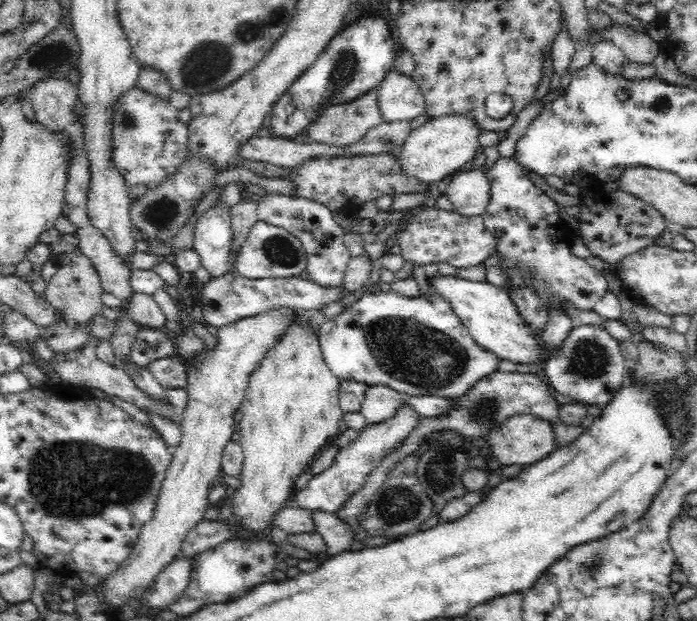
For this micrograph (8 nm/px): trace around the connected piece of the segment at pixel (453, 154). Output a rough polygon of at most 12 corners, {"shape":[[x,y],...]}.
{"shape":[[455,114],[406,135],[400,174],[430,184],[458,173],[479,128]]}

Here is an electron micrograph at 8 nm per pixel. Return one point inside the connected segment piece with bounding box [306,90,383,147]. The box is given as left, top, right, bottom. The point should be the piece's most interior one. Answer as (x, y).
(342, 125)

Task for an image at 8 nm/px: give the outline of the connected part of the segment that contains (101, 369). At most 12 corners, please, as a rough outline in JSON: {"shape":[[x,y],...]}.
{"shape":[[90,339],[55,352],[61,384],[102,390],[179,426],[182,408],[156,407],[126,370],[102,362]]}

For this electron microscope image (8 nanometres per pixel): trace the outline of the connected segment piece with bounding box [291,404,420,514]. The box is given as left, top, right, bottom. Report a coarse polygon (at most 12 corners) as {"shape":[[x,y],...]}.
{"shape":[[403,404],[366,426],[291,504],[337,514],[420,416]]}

